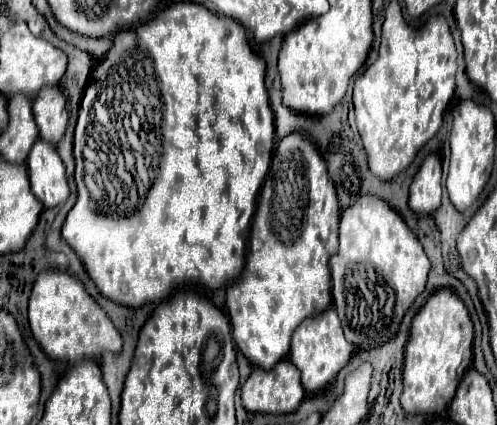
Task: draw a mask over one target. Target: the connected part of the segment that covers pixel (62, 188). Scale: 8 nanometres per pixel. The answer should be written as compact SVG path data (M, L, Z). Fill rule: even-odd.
M38 138L30 150L26 168L30 174L32 192L44 208L54 208L68 200L70 188L64 174L64 162L54 144Z

